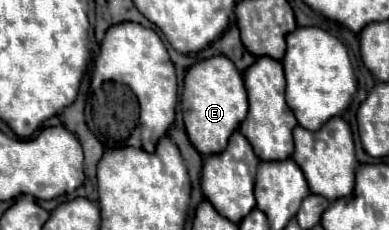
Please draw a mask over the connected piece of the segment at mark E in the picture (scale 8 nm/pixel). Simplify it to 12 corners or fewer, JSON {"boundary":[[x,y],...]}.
{"boundary":[[217,55],[187,71],[181,111],[201,155],[247,117],[243,75]]}

